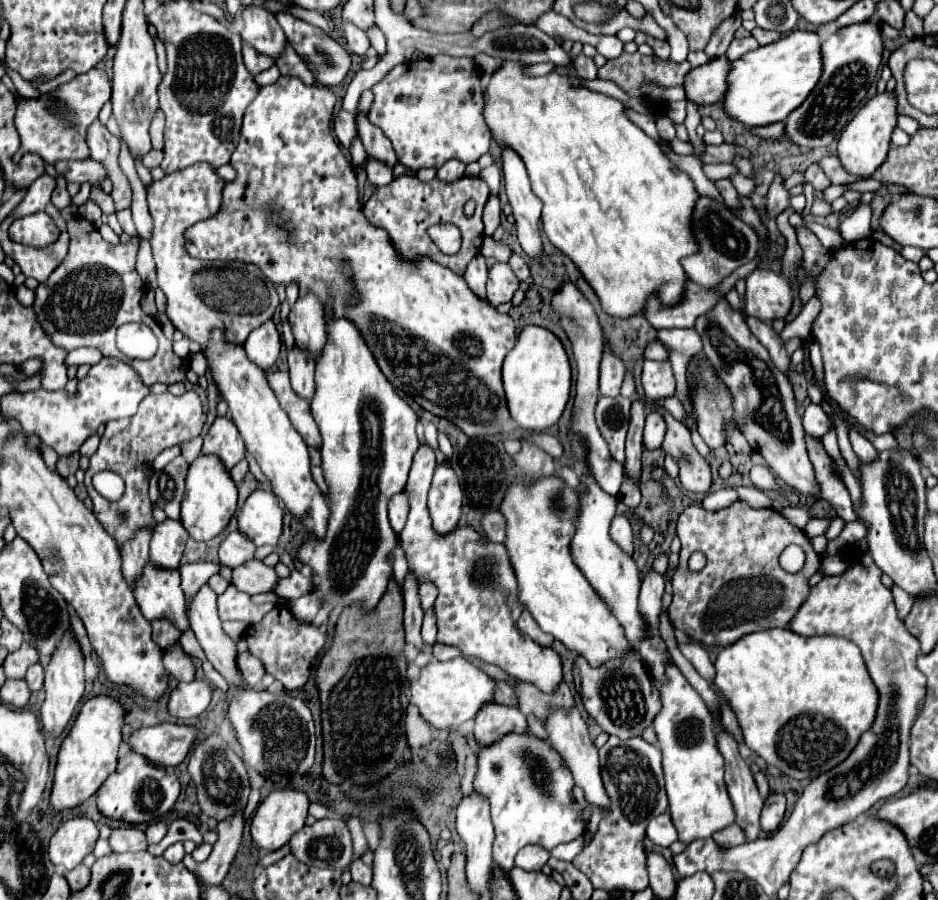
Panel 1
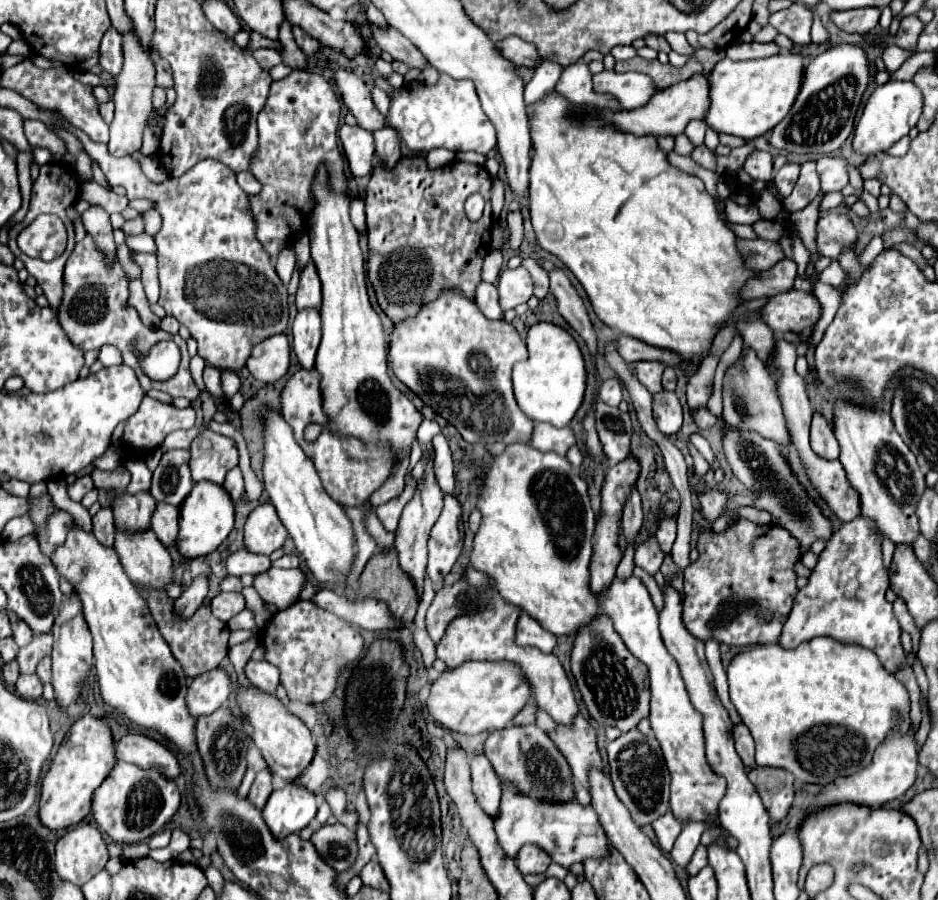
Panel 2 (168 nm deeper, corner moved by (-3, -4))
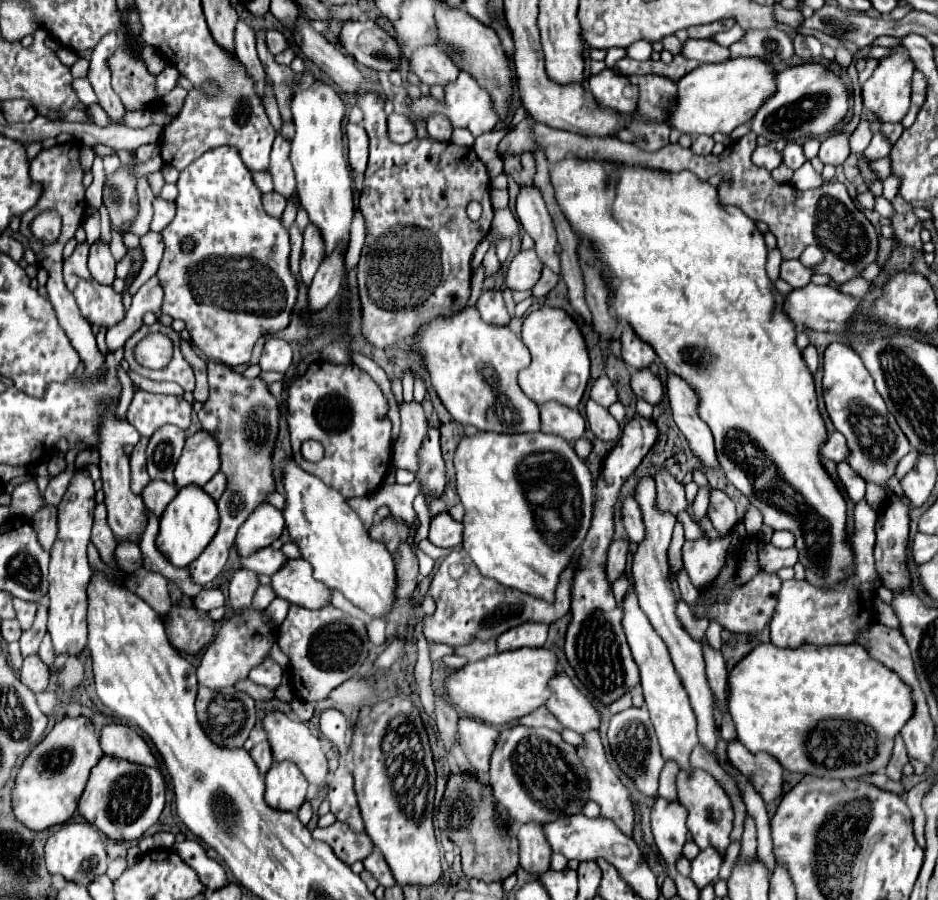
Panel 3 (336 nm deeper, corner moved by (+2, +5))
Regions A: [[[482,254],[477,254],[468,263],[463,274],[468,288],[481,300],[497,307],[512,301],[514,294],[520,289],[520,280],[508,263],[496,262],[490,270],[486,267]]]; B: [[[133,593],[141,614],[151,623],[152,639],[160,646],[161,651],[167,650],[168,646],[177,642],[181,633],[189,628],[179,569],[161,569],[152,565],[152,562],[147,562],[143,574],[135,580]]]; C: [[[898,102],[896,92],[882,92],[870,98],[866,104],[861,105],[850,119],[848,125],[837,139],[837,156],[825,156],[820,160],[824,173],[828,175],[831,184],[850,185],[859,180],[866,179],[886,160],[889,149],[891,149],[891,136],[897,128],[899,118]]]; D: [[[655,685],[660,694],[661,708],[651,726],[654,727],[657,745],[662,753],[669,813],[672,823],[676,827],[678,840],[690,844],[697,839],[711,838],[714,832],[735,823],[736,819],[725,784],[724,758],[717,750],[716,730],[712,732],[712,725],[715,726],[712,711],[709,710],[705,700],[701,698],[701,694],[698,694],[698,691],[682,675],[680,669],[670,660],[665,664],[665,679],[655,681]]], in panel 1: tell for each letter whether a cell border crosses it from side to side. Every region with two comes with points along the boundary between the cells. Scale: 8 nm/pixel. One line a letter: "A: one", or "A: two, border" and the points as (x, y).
A: two, border (489, 270), (486, 281), (487, 299)
B: two, border (150, 622), (156, 618), (163, 617), (169, 620), (181, 632)
C: two, border (836, 157), (843, 167), (853, 175), (865, 178)
D: one

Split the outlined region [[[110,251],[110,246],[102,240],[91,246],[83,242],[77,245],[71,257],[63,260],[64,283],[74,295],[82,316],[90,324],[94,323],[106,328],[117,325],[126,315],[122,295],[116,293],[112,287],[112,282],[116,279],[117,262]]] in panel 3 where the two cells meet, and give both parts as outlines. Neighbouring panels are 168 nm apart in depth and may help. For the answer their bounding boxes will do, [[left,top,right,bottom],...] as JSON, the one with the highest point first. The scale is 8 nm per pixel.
[[87,241,116,286],[63,243,126,328]]

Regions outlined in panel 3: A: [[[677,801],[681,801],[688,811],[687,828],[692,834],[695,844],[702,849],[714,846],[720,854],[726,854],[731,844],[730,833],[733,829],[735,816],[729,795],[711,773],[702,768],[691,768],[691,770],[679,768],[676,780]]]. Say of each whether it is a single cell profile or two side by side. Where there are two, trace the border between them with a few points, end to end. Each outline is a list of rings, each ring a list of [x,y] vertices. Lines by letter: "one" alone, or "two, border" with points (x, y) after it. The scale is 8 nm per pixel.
A: one

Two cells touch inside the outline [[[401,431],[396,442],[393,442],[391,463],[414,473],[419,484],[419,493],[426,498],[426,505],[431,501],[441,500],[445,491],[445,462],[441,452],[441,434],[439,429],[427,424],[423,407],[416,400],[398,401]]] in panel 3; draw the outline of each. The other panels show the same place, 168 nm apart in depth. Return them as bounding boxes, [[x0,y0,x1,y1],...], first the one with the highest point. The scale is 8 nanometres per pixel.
[[391,400,427,474],[415,424,445,505]]

